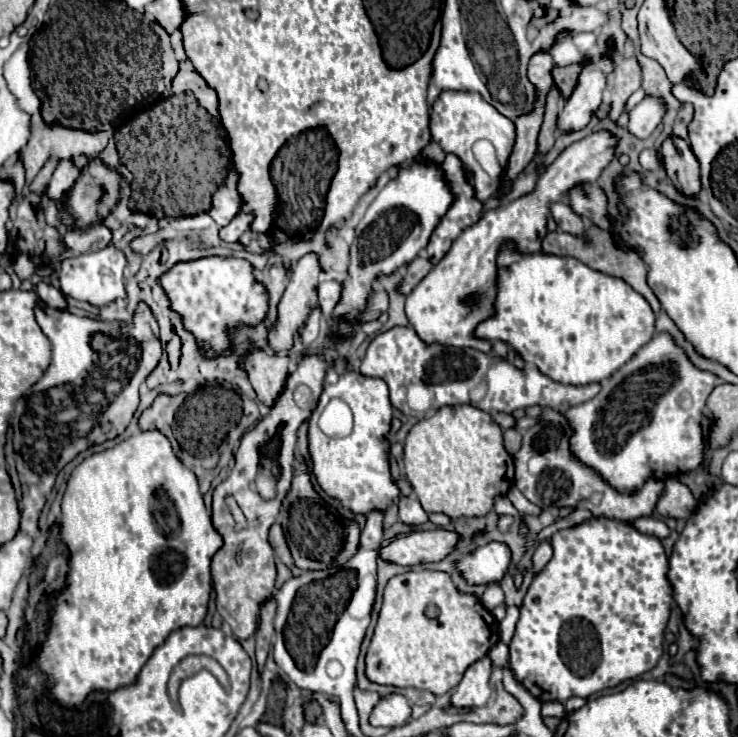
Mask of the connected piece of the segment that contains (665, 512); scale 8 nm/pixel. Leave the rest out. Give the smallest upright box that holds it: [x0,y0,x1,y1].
[656,477,698,519]

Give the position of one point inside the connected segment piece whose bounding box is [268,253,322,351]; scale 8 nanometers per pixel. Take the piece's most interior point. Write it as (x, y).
(300, 296)

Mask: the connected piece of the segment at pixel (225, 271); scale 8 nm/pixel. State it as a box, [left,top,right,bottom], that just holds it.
[158,255,268,357]

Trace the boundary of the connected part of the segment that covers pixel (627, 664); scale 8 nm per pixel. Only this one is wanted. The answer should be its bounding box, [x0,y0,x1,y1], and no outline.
[510,517,672,703]

